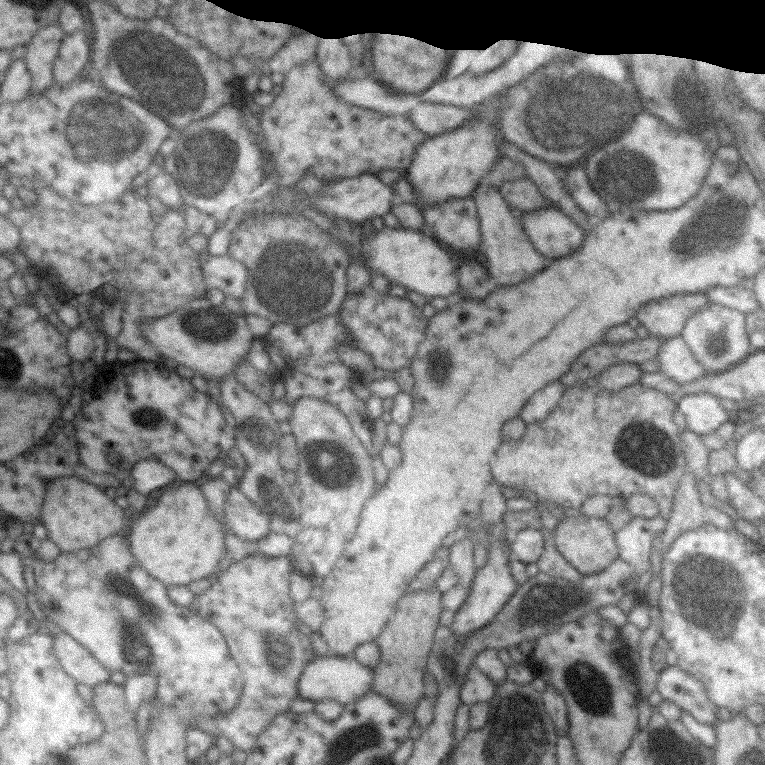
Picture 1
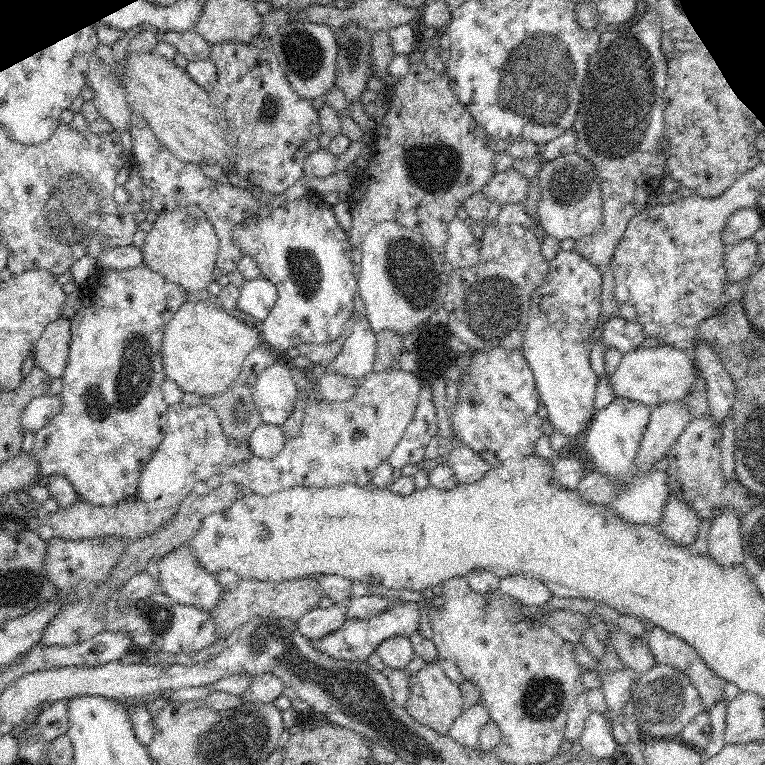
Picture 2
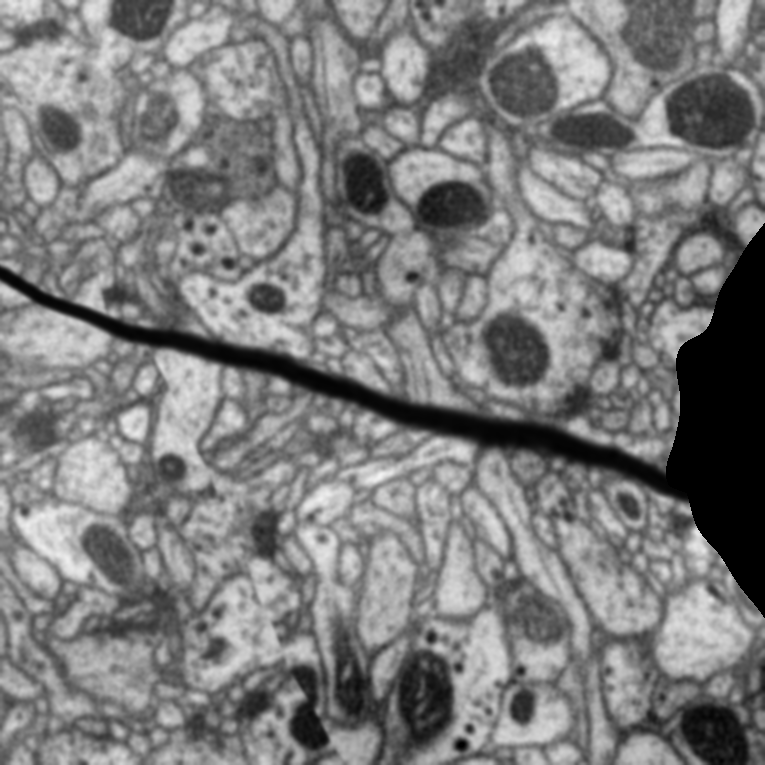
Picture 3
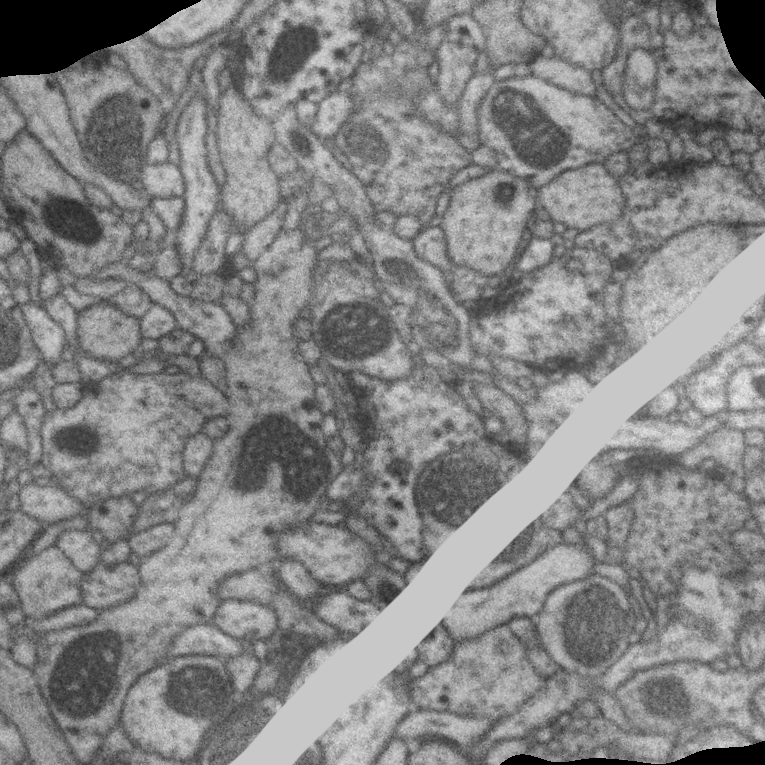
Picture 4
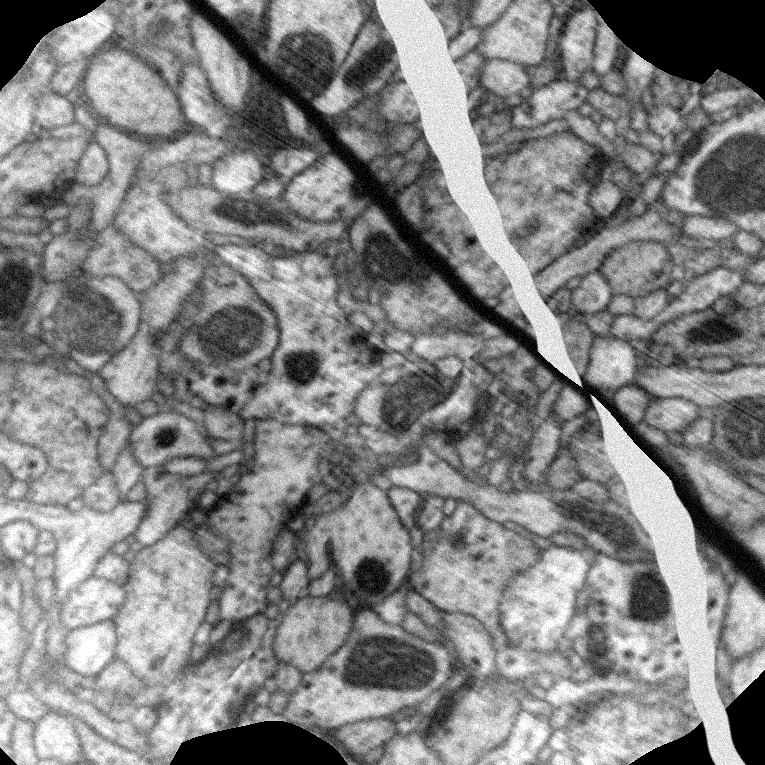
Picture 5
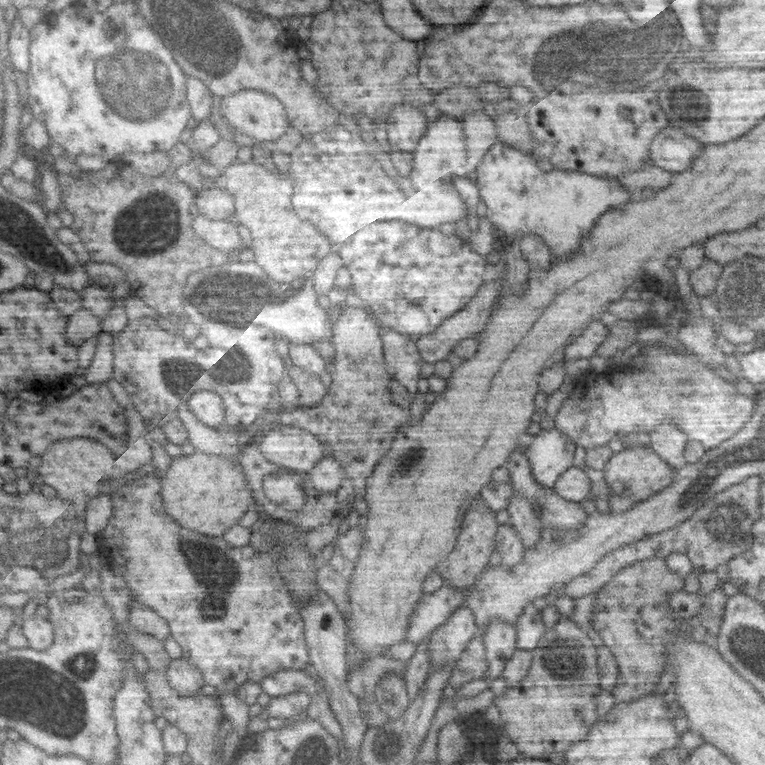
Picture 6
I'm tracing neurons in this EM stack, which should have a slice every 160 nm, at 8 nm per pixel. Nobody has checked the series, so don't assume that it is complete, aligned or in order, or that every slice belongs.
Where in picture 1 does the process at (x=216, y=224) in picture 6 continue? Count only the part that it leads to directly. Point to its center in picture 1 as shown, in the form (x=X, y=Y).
(x=223, y=273)

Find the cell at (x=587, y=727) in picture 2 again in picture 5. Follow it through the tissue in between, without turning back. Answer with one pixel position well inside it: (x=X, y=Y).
(x=544, y=105)

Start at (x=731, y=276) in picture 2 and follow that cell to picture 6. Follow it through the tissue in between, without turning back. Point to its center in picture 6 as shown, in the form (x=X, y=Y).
(x=398, y=14)

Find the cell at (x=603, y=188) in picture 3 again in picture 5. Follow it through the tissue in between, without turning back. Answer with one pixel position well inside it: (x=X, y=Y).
(x=506, y=80)

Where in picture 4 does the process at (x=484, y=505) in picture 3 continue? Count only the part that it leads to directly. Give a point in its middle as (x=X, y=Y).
(x=163, y=180)

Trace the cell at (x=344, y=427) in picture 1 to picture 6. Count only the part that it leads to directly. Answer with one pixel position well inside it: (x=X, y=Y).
(x=357, y=419)

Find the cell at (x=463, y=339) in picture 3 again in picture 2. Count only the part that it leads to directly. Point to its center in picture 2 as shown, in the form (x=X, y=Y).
(x=527, y=677)

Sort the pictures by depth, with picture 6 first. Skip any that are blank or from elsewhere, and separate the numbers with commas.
6, 2, 1, 4, 5, 3

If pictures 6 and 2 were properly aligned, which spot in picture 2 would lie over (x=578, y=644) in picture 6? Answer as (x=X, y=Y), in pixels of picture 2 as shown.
(x=264, y=742)

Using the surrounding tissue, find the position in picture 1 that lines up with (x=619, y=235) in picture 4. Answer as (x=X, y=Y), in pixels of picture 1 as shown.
(x=63, y=475)

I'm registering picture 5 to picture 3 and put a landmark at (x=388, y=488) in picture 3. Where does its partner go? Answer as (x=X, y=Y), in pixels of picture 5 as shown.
(x=570, y=430)

